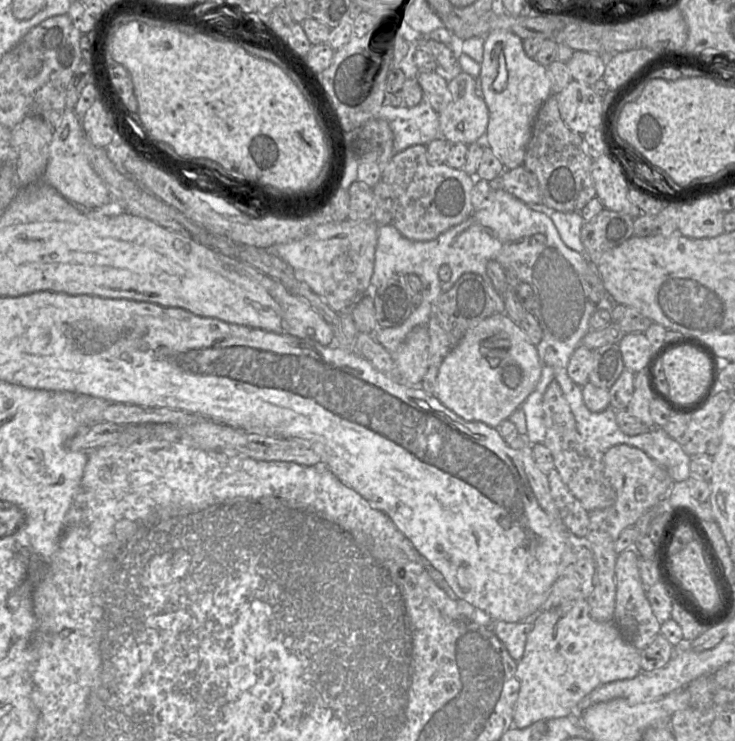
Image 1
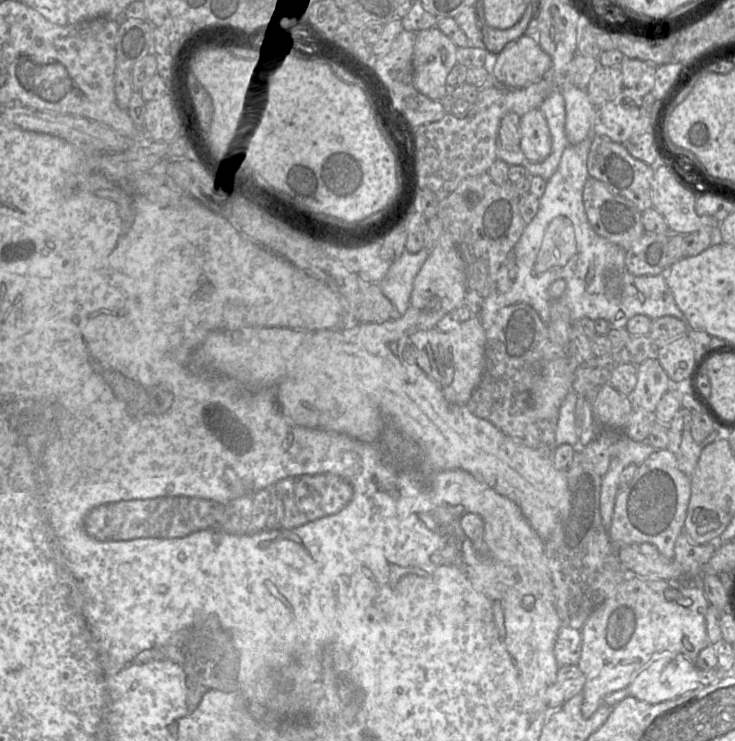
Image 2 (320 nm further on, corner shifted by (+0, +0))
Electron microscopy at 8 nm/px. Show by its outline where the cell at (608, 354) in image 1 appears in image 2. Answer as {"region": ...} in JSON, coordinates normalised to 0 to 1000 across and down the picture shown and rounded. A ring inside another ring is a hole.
{"region":[[[893,483],[867,494],[867,518],[854,533],[861,547],[888,559],[899,536],[918,521]]]}

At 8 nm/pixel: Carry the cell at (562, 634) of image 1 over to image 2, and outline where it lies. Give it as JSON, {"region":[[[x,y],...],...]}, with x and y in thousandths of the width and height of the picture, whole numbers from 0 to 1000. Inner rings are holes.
{"region":[[[852,777],[833,803],[801,831],[790,853],[790,881],[785,899],[796,912],[790,937],[790,961],[803,968],[819,950],[827,935],[852,930],[880,899],[909,884],[927,883],[946,893],[950,881],[967,870],[961,853],[961,826],[966,815],[951,791],[936,791],[932,783],[879,783]]]}

